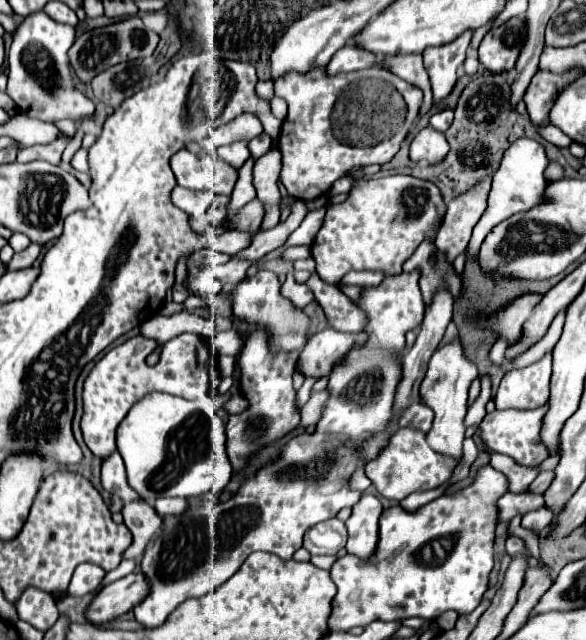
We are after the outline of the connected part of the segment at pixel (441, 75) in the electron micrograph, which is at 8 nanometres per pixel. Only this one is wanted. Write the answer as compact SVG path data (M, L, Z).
M467 30L465 34L461 34L461 38L449 42L449 46L437 46L423 52L425 70L431 80L433 102L441 102L451 94L457 82L457 68L465 60L465 50L471 42L471 36L473 32Z

